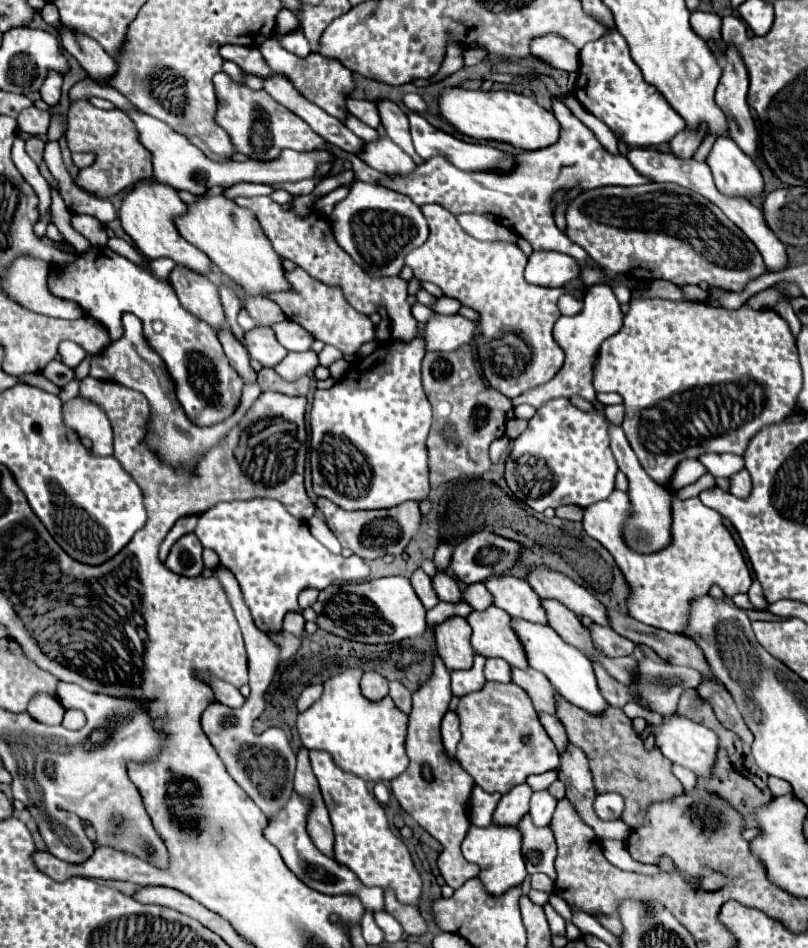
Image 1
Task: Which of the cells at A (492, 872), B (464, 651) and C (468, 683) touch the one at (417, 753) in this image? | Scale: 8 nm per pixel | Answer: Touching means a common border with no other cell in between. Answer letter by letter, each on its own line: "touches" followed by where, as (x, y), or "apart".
A: touches (464, 855)
B: touches (443, 662)
C: touches (450, 684)

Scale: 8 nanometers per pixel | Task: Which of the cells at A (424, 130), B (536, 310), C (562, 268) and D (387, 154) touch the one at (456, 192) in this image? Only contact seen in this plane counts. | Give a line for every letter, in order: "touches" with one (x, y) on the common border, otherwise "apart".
A: touches (473, 173)
B: touches (440, 206)
C: touches (560, 252)
D: touches (402, 176)

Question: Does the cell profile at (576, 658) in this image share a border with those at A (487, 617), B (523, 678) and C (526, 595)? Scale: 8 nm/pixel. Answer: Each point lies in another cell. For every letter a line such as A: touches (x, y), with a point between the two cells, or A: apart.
A: touches (520, 642)
B: touches (545, 677)
C: touches (530, 620)

